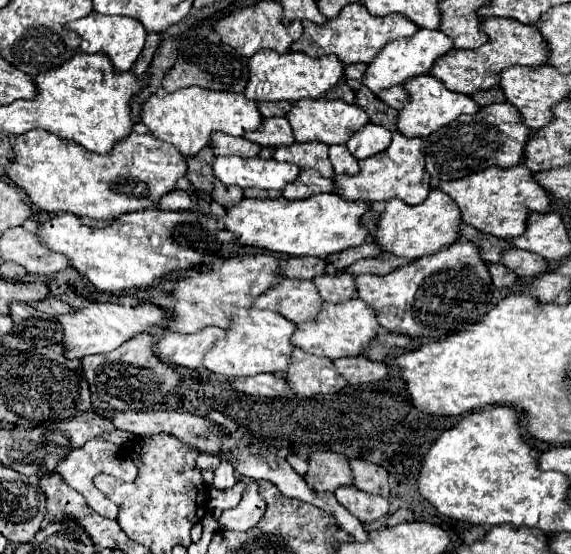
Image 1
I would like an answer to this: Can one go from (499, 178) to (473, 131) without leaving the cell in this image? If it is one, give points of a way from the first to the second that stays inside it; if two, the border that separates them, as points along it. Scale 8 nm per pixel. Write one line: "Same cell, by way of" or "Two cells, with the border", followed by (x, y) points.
Two cells, with the border (435, 183), (456, 181), (457, 179), (467, 177), (471, 173), (483, 171), (487, 167), (499, 166), (509, 168), (524, 163)

